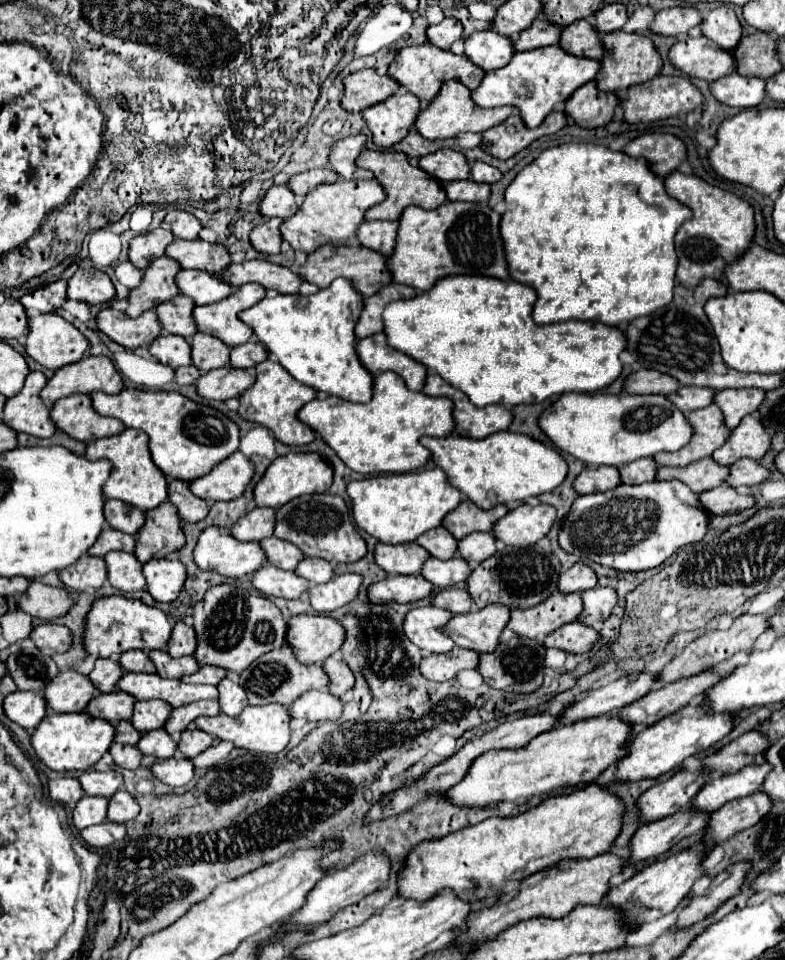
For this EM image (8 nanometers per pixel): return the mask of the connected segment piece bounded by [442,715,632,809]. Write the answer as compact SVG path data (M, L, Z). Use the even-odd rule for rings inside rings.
M600 715L600 717L592 717L592 719L584 719L572 725L560 725L554 727L552 731L540 733L536 735L528 745L524 745L522 749L506 749L506 751L488 751L484 755L480 755L478 759L474 759L472 767L468 769L468 775L464 775L464 779L448 789L442 799L452 803L454 807L466 807L466 809L484 809L484 807L492 807L498 805L502 801L510 801L516 803L520 799L530 799L534 795L540 793L550 793L556 791L560 787L578 787L582 783L592 783L600 773L604 773L610 765L614 765L620 757L624 757L624 741L630 737L632 727L626 725L624 721L620 721L614 715Z

